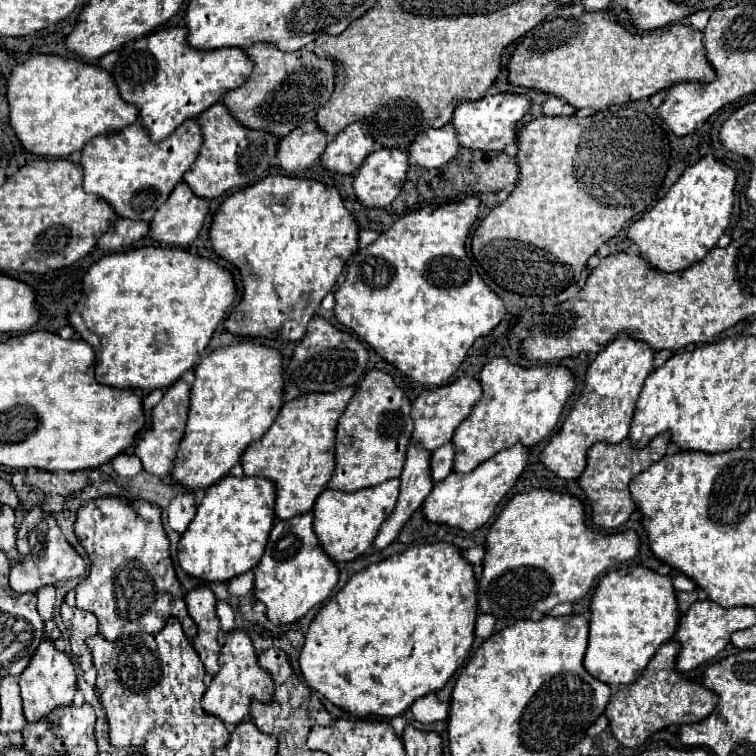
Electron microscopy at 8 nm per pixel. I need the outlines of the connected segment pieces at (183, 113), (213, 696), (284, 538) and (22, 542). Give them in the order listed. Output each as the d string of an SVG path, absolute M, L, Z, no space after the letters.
M169 26L123 46L111 74L121 96L139 106L139 116L143 118L143 126L149 130L151 138L163 140L181 122L197 118L209 106L217 104L229 90L241 86L249 78L251 70L253 62L243 48L199 50L189 46L185 26Z
M231 630L231 632L219 632L217 642L221 646L219 650L219 672L213 676L211 684L207 686L201 706L203 710L207 710L209 714L219 716L227 726L235 726L239 722L243 722L243 718L247 718L249 714L249 702L251 698L269 702L271 694L273 694L273 678L271 674L259 666L255 650L253 650L253 642L249 638L247 632L243 630Z
M299 514L289 520L277 520L269 534L269 544L255 572L255 598L267 606L271 622L291 624L303 618L313 606L321 604L333 592L339 580L337 564L325 554L313 530L313 514Z
M33 506L27 510L21 528L17 532L17 550L21 554L21 562L13 562L9 574L9 586L19 594L37 592L45 584L57 586L73 576L77 578L85 576L85 560L65 540L55 518L47 514L41 506Z

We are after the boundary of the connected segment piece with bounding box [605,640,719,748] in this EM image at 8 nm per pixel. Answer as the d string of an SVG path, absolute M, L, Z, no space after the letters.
M669 640L663 644L657 654L651 658L645 672L633 682L625 686L617 686L611 694L609 706L605 714L609 714L609 724L613 736L629 748L637 748L645 742L647 736L653 732L669 726L669 724L693 724L699 720L705 720L711 710L717 706L717 694L709 688L705 688L699 682L687 680L677 668L675 660L681 652L681 644L675 640Z

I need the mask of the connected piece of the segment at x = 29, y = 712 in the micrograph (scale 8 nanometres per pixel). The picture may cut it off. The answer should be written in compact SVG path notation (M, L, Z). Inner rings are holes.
M43 638L39 644L39 650L33 654L27 670L19 676L19 686L21 686L21 698L23 698L23 712L27 722L37 722L39 718L45 718L55 706L67 706L73 702L73 694L77 690L77 674L75 674L75 664L73 660L65 654L59 652L53 644L53 640Z

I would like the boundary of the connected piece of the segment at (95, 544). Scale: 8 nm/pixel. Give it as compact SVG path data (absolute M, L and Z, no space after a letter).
M115 496L89 500L77 512L75 534L91 560L89 574L75 588L77 608L97 616L99 632L107 640L135 632L159 632L171 616L181 622L189 638L195 636L197 626L185 608L185 592L175 576L157 504L145 500L133 504Z

